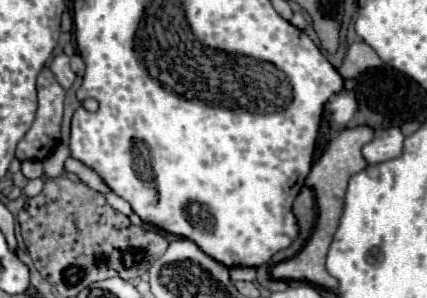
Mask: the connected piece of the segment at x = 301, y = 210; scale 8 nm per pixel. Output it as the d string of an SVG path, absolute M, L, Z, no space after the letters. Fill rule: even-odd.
M304 187L300 191L300 195L296 197L294 213L296 213L298 223L300 223L300 233L287 249L278 252L272 257L270 261L272 264L285 261L297 254L310 237L312 229L314 229L314 223L316 223L316 201L314 201L314 193L312 193L310 187Z

